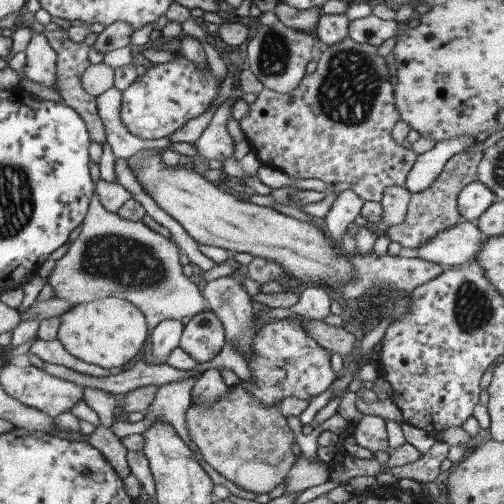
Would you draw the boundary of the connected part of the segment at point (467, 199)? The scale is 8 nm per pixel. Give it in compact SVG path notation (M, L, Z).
M475 180L459 191L456 207L464 220L469 222L478 219L494 202L494 198L495 195L483 183Z

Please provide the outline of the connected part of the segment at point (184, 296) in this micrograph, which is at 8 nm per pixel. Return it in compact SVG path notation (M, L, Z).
M96 194L91 201L78 238L69 246L64 256L55 262L47 282L54 288L54 296L57 299L72 305L107 297L128 300L143 312L150 332L153 332L164 320L191 318L210 309L206 296L197 288L197 284L183 274L181 255L182 250L173 239L154 232L142 221L123 219L119 214L109 212Z

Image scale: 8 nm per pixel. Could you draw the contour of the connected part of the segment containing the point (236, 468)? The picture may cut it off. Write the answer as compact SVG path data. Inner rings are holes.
M241 383L231 386L226 398L211 409L191 405L187 420L191 436L201 449L204 460L220 475L243 490L254 492L256 495L269 494L277 486L281 486L281 482L286 480L294 467L296 455L293 454L293 442L297 440L290 422L278 406L265 406L259 399L248 393Z

